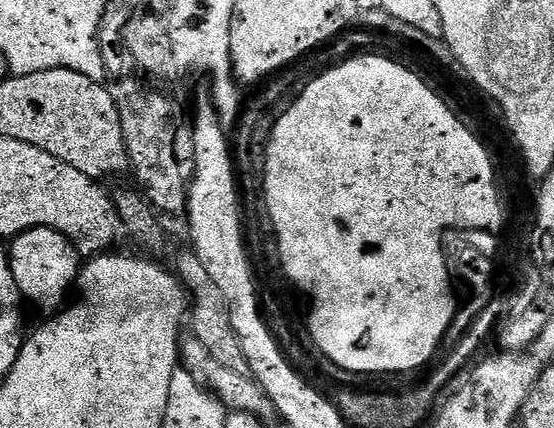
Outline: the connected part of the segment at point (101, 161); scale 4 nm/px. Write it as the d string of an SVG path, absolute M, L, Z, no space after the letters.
M70 69L41 71L41 75L43 75L43 123L27 123L27 139L19 139L19 143L39 147L39 151L55 155L55 159L75 167L75 171L83 171L83 175L88 177L102 179L101 177L115 176L123 169L123 147L119 138L121 118L117 115L117 108L108 88L104 84L80 77Z

